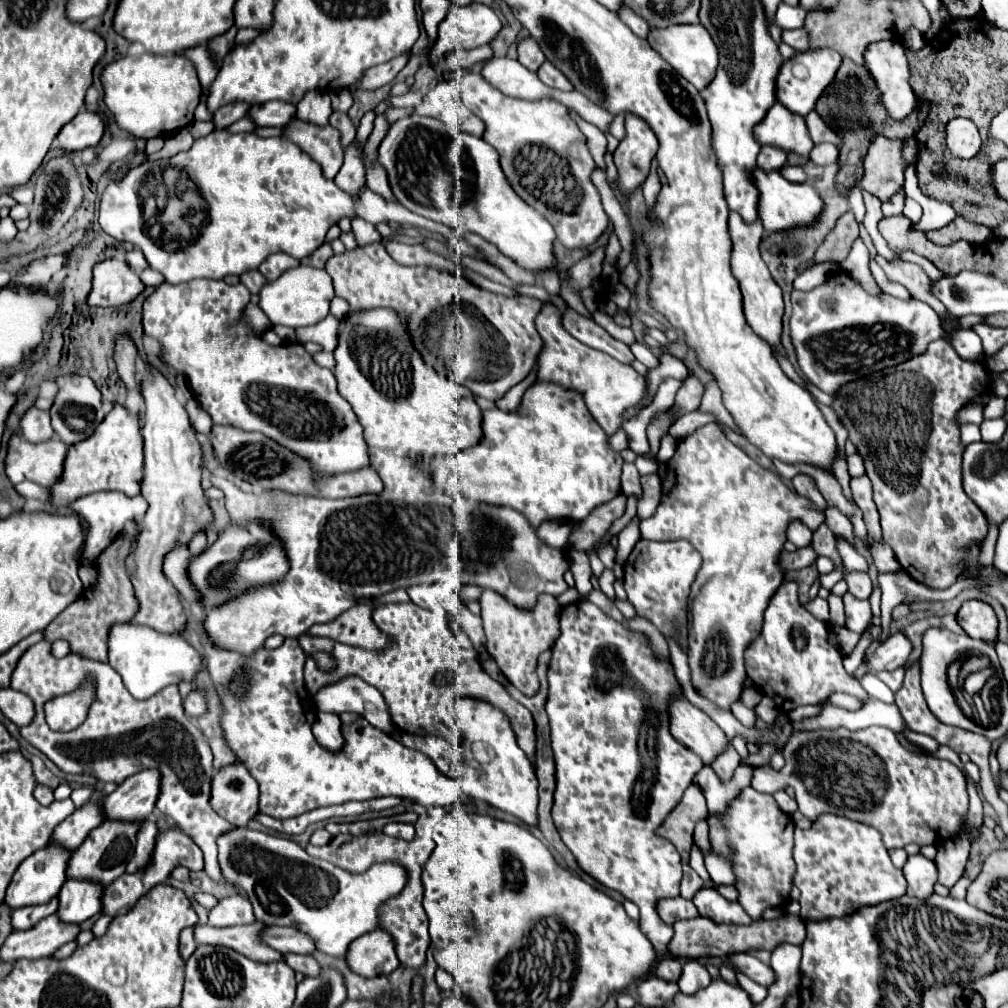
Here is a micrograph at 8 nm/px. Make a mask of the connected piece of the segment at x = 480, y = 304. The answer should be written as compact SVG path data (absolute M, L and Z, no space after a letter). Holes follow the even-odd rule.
M374 241L340 255L332 255L326 261L328 275L334 281L336 295L342 295L354 311L364 307L394 307L408 319L412 339L416 349L428 361L428 355L440 355L438 331L448 325L446 313L454 313L454 305L472 321L478 319L478 325L490 325L496 329L498 337L488 335L488 357L482 353L482 369L476 369L464 385L484 399L498 401L508 389L526 379L532 371L536 357L542 349L542 339L534 327L534 319L540 311L542 301L534 297L504 297L484 289L478 289L474 283L460 275L448 271L436 271L432 267L406 267L396 263L384 249L382 241ZM480 371L480 373L478 373Z

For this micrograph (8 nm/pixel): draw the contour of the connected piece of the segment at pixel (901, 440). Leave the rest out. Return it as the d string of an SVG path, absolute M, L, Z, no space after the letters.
M938 339L932 345L928 345L928 349L896 367L888 367L884 371L878 371L874 375L868 375L864 379L858 379L856 383L848 383L848 387L842 387L838 397L834 399L834 409L836 413L842 417L844 425L850 429L850 433L854 433L854 423L856 423L856 431L860 433L862 439L856 441L858 451L864 457L864 465L866 465L866 475L870 477L872 485L874 485L874 501L878 505L880 511L880 523L882 523L882 535L884 541L892 547L900 567L918 583L930 587L930 589L948 589L950 585L956 583L958 575L960 575L960 567L962 567L962 559L964 559L964 549L972 543L972 541L980 541L986 537L986 517L980 511L980 507L964 493L962 489L962 453L964 453L964 445L960 441L960 429L956 425L956 413L960 411L960 407L964 407L972 397L984 393L988 389L988 373L984 371L984 367L980 363L974 361L964 361L958 357L958 353L944 341Z

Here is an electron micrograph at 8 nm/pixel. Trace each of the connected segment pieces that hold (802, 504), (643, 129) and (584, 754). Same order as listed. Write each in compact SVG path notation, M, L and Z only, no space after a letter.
M708 423L696 429L690 437L679 440L674 457L667 462L666 468L666 477L661 481L660 505L654 515L640 523L640 537L652 541L688 539L702 555L702 569L692 585L688 607L692 613L688 623L690 677L694 689L702 697L720 709L730 709L746 683L744 651L756 637L760 637L764 607L784 579L784 573L776 565L776 557L786 541L786 527L790 519L802 519L812 531L816 531L824 521L824 513L816 511L810 501L790 491L776 473L762 469L742 449L730 443L718 423Z
M626 115L626 137L614 151L614 163L618 169L614 185L624 199L630 199L630 195L646 181L656 151L658 139L652 135L650 127L642 119L636 119L636 115Z
M580 601L580 603L572 603L568 607L562 609L560 615L560 637L556 639L554 647L552 647L552 659L548 665L548 701L546 701L546 713L550 717L550 737L552 737L552 751L554 751L554 761L556 761L556 791L554 791L554 807L552 807L552 819L556 823L556 829L562 837L562 841L566 843L566 847L574 853L578 865L590 875L594 877L598 883L620 891L626 899L634 901L640 909L640 929L642 933L650 939L650 943L656 947L658 955L662 955L666 951L668 941L672 939L672 927L666 925L658 911L656 911L656 903L660 899L666 897L678 897L680 895L680 881L682 881L682 865L680 865L680 853L676 851L676 847L658 835L658 827L664 823L666 815L676 807L676 803L680 801L684 789L692 783L694 775L702 769L700 757L696 757L692 751L688 751L684 745L680 745L672 733L670 733L670 701L674 697L682 695L682 685L676 679L674 667L672 663L660 659L660 655L656 651L652 651L652 645L648 641L648 637L640 631L632 631L622 623L616 623L612 617L608 617L606 613L600 611L600 607L588 603L588 601Z

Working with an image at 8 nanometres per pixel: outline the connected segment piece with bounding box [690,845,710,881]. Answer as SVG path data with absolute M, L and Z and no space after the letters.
M694 845L692 847L692 853L690 853L690 867L704 879L704 881L710 881L708 879L708 871L704 869L704 861L702 861L702 853L700 853L700 849Z

